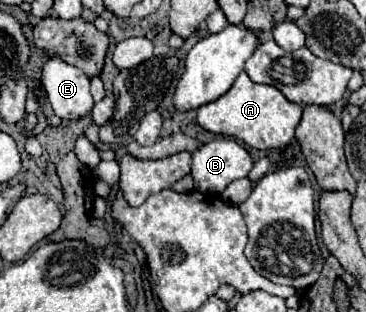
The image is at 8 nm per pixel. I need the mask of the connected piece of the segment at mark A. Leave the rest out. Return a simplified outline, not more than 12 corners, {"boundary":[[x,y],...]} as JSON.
{"boundary":[[243,71],[197,123],[255,149],[285,147],[299,103]]}

